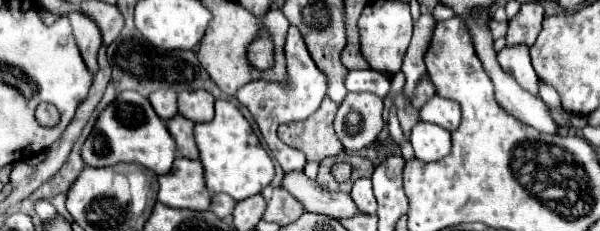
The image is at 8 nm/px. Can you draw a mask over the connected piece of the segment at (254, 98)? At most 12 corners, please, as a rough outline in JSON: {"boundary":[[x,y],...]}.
{"boundary":[[288,28],[290,90],[262,80],[236,92],[282,170],[306,158],[276,139],[280,124],[306,120],[326,95],[300,30]]}

